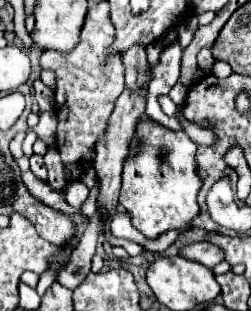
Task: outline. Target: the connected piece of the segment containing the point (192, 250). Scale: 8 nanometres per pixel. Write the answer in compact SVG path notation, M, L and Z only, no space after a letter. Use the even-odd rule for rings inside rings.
M192 242L186 244L184 248L180 248L180 256L188 258L188 260L196 260L202 262L210 268L214 268L218 262L224 260L224 252L218 246L212 246L210 242Z

